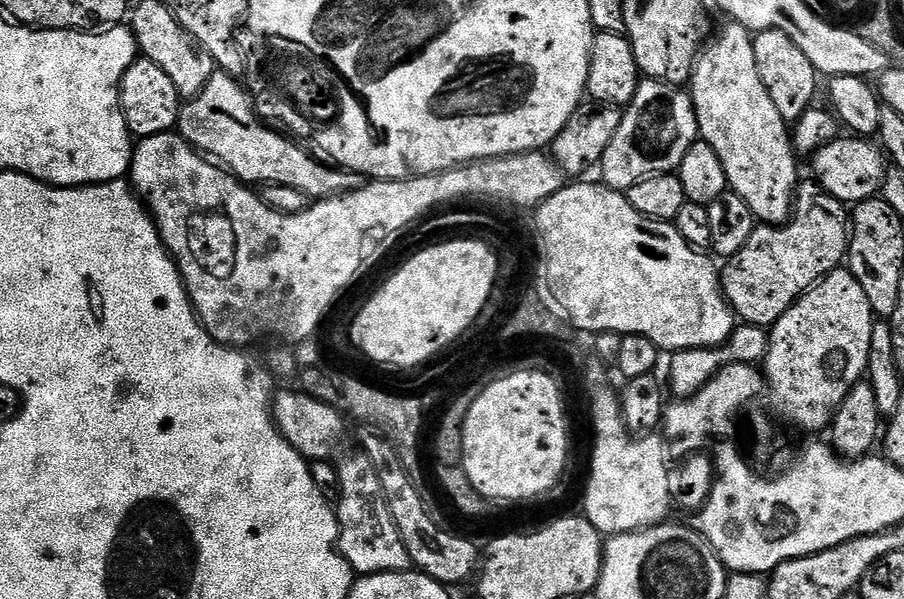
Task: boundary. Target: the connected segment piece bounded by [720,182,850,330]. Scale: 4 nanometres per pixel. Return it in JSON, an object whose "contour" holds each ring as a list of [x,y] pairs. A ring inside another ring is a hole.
{"contour":[[[801,183],[794,193],[794,207],[788,223],[779,226],[760,224],[754,234],[750,234],[750,242],[746,242],[746,246],[742,246],[742,250],[738,250],[738,254],[731,256],[723,265],[724,268],[720,272],[720,290],[733,313],[743,323],[755,324],[765,330],[771,329],[772,325],[778,322],[778,318],[782,318],[782,314],[790,310],[795,300],[799,300],[815,284],[845,263],[849,235],[849,205],[826,194],[821,184]]]}

